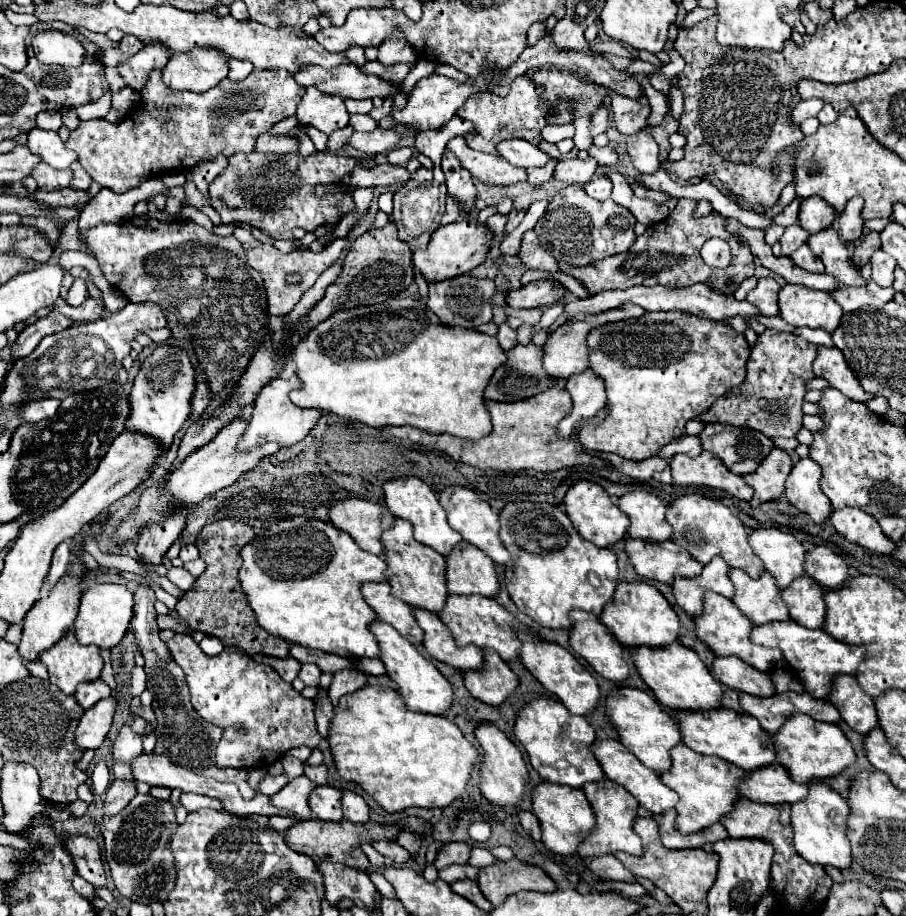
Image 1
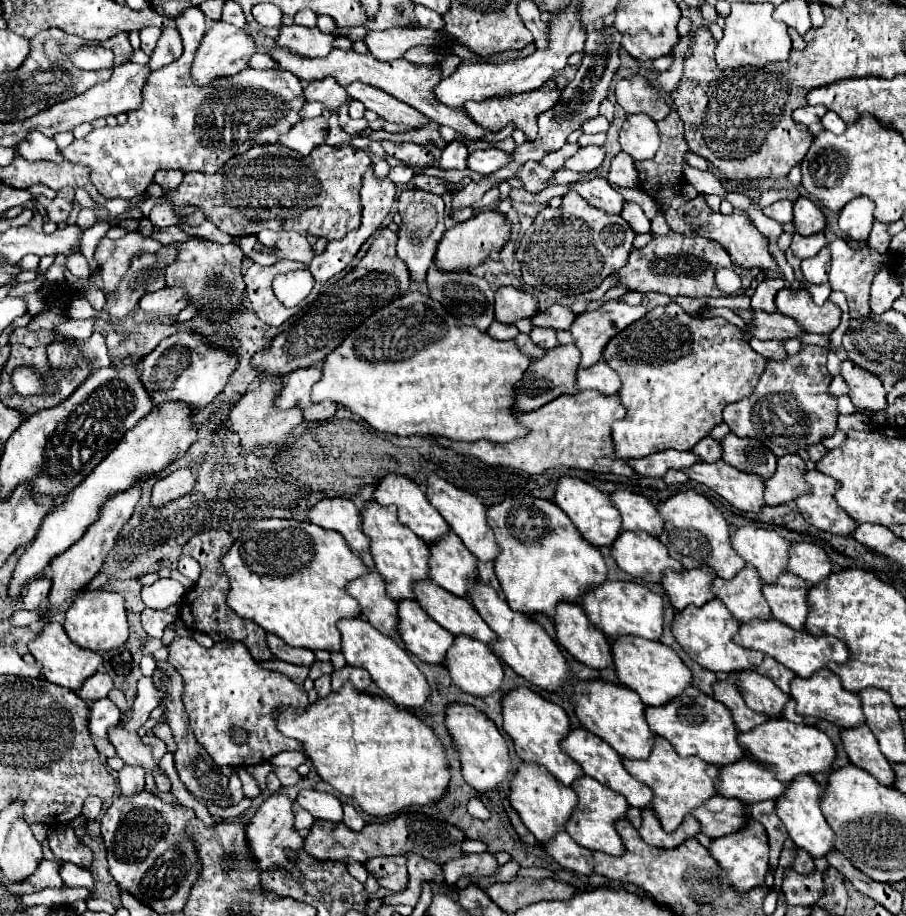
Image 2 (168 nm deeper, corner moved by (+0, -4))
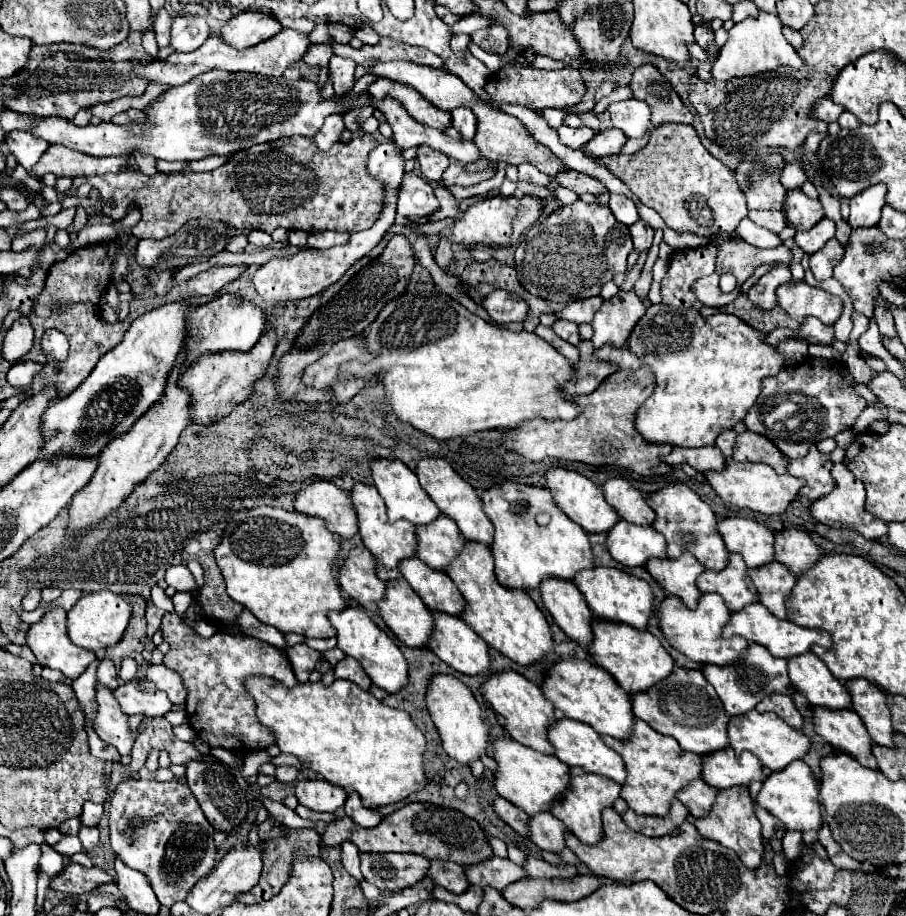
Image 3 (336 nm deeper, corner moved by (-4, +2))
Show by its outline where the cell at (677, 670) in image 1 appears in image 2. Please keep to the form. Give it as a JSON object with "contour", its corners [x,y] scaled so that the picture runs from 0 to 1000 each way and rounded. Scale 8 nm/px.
{"contour":[[[685,695],[685,700],[674,700],[674,713],[677,713],[677,728],[683,746],[701,754],[712,770],[723,770],[723,772],[734,770],[743,761],[752,759],[765,746],[763,733],[756,728],[749,715],[741,706],[727,700]]]}

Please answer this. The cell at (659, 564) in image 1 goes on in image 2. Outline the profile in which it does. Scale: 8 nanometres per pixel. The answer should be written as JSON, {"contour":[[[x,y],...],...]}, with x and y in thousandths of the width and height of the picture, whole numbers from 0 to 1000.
{"contour":[[[685,580],[674,595],[674,606],[685,623],[719,636],[727,636],[734,621],[754,621],[749,612],[738,608],[734,595],[716,582]]]}

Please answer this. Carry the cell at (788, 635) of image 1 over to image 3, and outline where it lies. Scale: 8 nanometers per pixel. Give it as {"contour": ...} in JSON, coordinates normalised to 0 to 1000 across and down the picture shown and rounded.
{"contour":[[[831,658],[813,669],[807,669],[807,676],[802,680],[802,684],[798,687],[800,695],[809,695],[809,693],[818,693],[829,702],[838,702],[842,706],[849,709],[849,713],[858,719],[873,719],[880,715],[886,715],[891,711],[895,711],[897,704],[906,704],[911,709],[915,709],[919,704],[919,698],[913,689],[906,687],[891,687],[891,684],[882,684],[875,678],[864,678],[858,676],[855,671],[851,671],[851,667],[847,663],[842,663],[840,658]]]}

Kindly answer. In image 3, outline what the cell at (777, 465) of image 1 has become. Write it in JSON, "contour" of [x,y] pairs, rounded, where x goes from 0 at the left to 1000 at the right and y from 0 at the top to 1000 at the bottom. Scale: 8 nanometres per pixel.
{"contour":[[[897,488],[889,499],[873,501],[869,508],[869,516],[889,523],[882,540],[900,547],[919,534],[919,523],[915,516],[917,510],[919,508],[915,503],[915,497],[908,497],[902,492],[902,488]]]}

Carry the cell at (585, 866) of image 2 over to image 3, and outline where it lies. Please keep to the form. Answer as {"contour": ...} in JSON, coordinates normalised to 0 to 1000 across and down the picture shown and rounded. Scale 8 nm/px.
{"contour":[[[597,888],[597,890],[586,892],[584,903],[586,903],[586,918],[595,927],[608,929],[608,931],[619,931],[624,927],[624,909],[626,909],[626,905],[608,888]]]}

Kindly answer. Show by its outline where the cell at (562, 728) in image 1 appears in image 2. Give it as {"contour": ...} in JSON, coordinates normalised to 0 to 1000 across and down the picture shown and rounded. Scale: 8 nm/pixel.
{"contour":[[[573,750],[573,752],[560,754],[553,761],[553,772],[555,772],[553,776],[555,796],[566,807],[568,820],[577,831],[586,831],[604,837],[604,842],[610,848],[615,848],[621,857],[630,857],[635,850],[643,846],[639,835],[630,826],[626,826],[617,816],[619,807],[624,807],[626,800],[630,798],[628,783],[617,770],[599,763],[595,757],[586,754],[584,750]]]}

